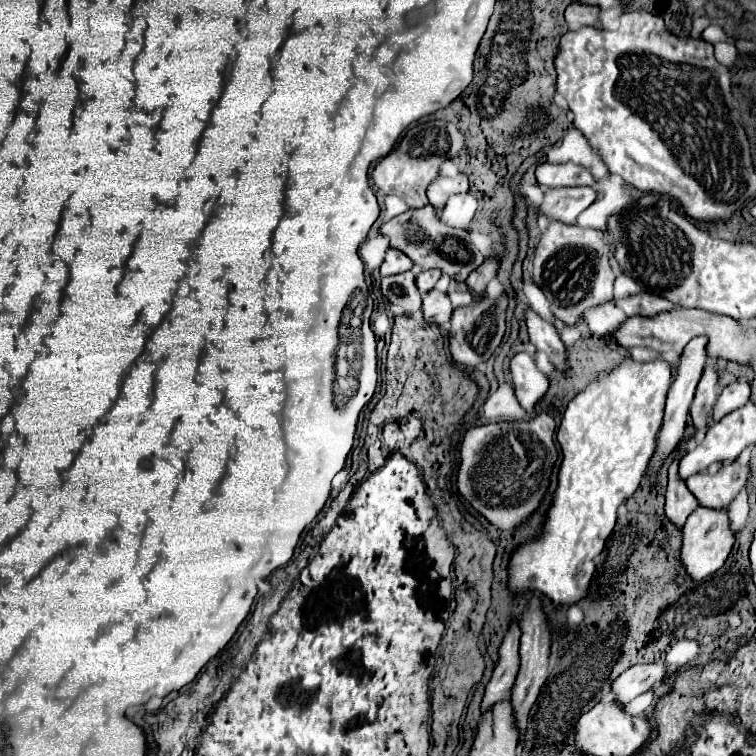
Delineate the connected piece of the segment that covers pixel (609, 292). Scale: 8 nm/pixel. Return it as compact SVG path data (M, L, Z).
M551 222L541 234L533 258L533 280L547 296L555 318L563 324L577 324L587 310L613 300L615 274L609 266L607 246L601 240L603 236L605 234L599 230L559 222Z

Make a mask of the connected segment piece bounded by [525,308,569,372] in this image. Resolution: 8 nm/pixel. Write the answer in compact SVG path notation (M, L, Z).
M531 308L525 310L525 324L527 324L527 330L529 330L529 338L531 342L547 352L551 364L557 368L557 370L567 370L567 354L565 354L565 348L563 348L563 342L555 330L553 324L549 324L547 320L543 320L539 314L535 314Z

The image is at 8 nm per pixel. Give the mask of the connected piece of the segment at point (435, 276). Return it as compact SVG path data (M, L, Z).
M427 270L427 272L419 272L417 274L417 288L419 292L425 296L427 292L431 292L439 280L441 272L439 270Z

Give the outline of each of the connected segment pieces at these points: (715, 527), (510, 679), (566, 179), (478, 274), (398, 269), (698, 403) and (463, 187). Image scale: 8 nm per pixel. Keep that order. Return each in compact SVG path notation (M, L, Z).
M701 504L691 512L683 526L683 550L681 560L687 568L687 574L693 576L693 580L703 580L711 572L719 570L723 562L727 560L731 548L735 544L735 530L731 528L727 510L715 510L715 508L703 508Z
M517 620L511 622L501 646L499 646L499 662L493 670L493 678L487 684L485 690L485 698L483 698L483 712L493 706L495 702L503 700L503 696L507 696L507 692L513 688L517 672L519 672L519 624Z
M567 162L567 164L539 164L535 170L537 182L549 188L565 186L593 186L593 176L587 168Z
M487 258L483 262L481 268L477 268L469 278L467 278L467 286L471 290L471 296L473 298L483 298L485 296L485 286L491 278L495 278L497 274L497 268L499 268L499 262L495 258Z
M389 248L385 254L385 260L381 264L381 276L391 276L391 274L401 274L413 268L411 258L407 258L403 252Z
M705 368L705 372L699 380L693 404L691 404L691 418L693 418L693 428L695 430L705 430L707 428L707 414L717 400L717 394L715 394L717 380L719 380L717 372L711 370L711 368Z
M457 174L455 178L437 176L427 188L427 198L429 198L429 204L443 206L451 194L459 194L459 192L467 192L467 190L469 190L469 184L467 184L465 174Z

